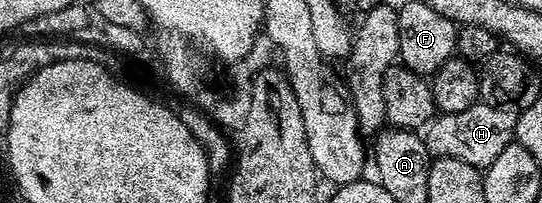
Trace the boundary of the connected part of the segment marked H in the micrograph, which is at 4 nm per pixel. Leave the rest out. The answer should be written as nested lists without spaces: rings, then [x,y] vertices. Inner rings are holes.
[[[481,102],[468,106],[468,110],[443,112],[435,115],[424,129],[426,148],[431,157],[460,158],[460,162],[468,162],[472,167],[484,170],[496,162],[500,150],[511,143],[517,121],[518,112],[515,109]]]

